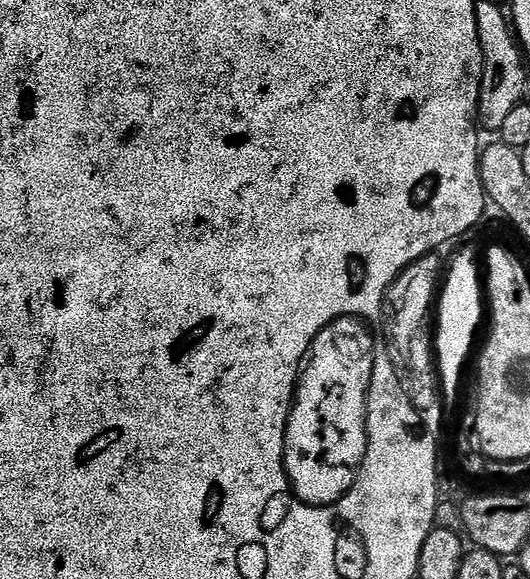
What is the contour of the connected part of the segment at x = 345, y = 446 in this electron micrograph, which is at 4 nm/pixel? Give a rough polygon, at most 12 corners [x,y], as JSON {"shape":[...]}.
{"shape":[[337,314],[300,354],[284,486],[326,507],[359,485],[382,314]]}

